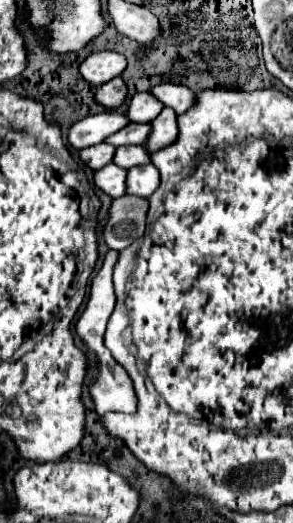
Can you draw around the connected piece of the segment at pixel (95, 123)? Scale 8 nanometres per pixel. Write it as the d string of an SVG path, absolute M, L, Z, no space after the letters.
M104 111L98 115L90 115L82 121L76 121L70 127L70 143L76 149L92 147L96 143L102 143L112 133L124 129L128 123L130 123L130 119L116 111Z

